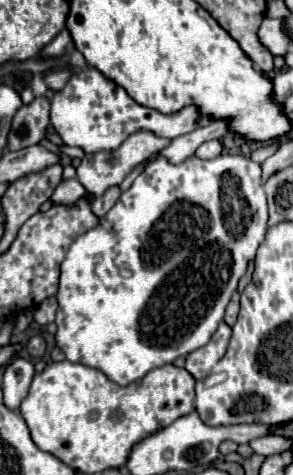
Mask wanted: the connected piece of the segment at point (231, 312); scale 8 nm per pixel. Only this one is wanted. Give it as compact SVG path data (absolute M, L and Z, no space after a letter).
M234 293L232 299L230 299L230 305L228 305L228 309L226 309L226 315L224 315L224 323L228 323L230 327L236 323L236 317L238 317L238 311L240 311L238 299L240 299L240 295Z

